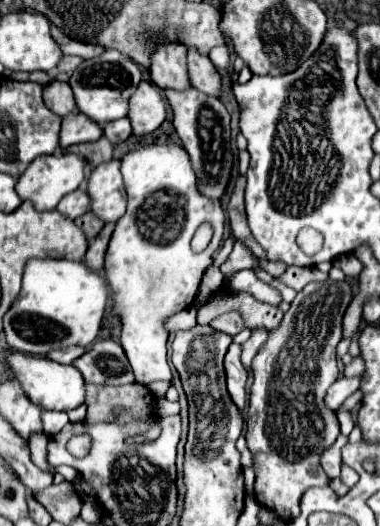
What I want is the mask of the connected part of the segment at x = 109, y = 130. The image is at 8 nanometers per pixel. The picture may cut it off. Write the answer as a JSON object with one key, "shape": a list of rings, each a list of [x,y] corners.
{"shape":[[[126,117],[106,123],[106,125],[102,127],[102,131],[104,131],[104,137],[106,137],[110,143],[114,143],[114,145],[126,141],[126,139],[132,135],[132,127],[130,127],[130,121],[128,121]]]}

